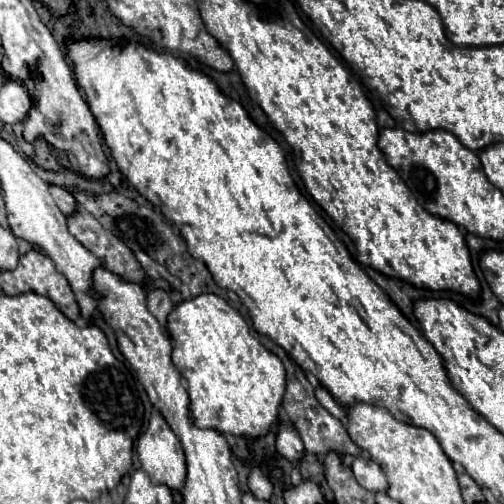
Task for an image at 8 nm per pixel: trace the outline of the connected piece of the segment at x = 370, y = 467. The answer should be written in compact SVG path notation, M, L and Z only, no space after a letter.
M356 457L354 463L352 463L352 471L356 475L356 481L368 489L370 493L386 493L388 491L388 481L386 481L386 475L382 473L380 465L374 463L372 459L366 459L366 457Z

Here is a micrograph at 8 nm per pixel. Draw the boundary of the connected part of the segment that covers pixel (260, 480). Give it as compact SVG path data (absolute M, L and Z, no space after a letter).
M252 469L250 477L248 477L248 487L252 491L252 495L256 499L270 499L272 495L272 481L266 473L262 473L262 469Z

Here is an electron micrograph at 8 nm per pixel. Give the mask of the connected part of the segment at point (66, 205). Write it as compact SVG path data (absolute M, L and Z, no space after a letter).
M50 185L50 195L54 197L56 205L60 207L60 211L62 211L64 215L76 211L76 201L74 201L74 197L72 197L66 189L62 189L62 187L58 187L58 185Z

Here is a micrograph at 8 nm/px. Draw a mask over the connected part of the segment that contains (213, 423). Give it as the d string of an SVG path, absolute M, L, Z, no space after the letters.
M204 293L174 305L166 327L172 339L172 363L188 383L188 411L194 419L194 425L244 437L264 435L278 417L278 407L286 391L286 373L282 361L250 335L248 323L242 319L242 315L222 297Z

